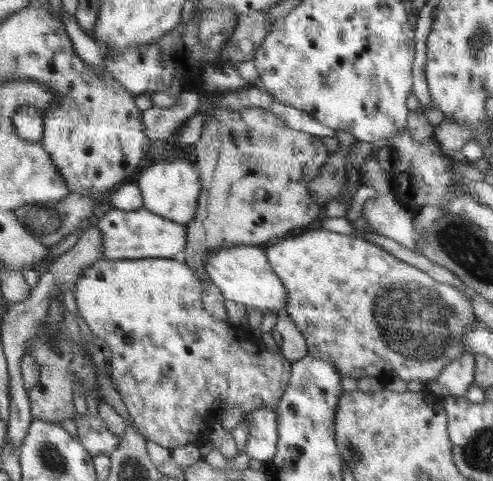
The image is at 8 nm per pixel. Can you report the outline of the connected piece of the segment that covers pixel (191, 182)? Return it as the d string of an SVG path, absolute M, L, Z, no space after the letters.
M176 158L172 162L146 166L141 170L137 185L146 210L184 225L194 218L201 193L201 174L190 161Z

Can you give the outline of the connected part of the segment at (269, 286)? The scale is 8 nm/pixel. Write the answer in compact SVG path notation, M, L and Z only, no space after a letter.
M236 245L216 249L205 258L205 273L228 301L240 301L246 308L258 308L263 315L270 310L284 312L287 303L286 287L282 284L267 259L264 248L256 245Z

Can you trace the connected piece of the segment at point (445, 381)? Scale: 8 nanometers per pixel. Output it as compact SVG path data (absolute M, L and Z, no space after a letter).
M466 352L450 362L437 377L438 385L446 387L449 394L464 396L474 381L475 356Z

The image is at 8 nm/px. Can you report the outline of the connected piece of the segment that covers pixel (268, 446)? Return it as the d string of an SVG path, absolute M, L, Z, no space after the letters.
M260 407L245 416L244 422L249 428L250 435L246 442L244 452L254 460L270 462L277 449L277 409Z

